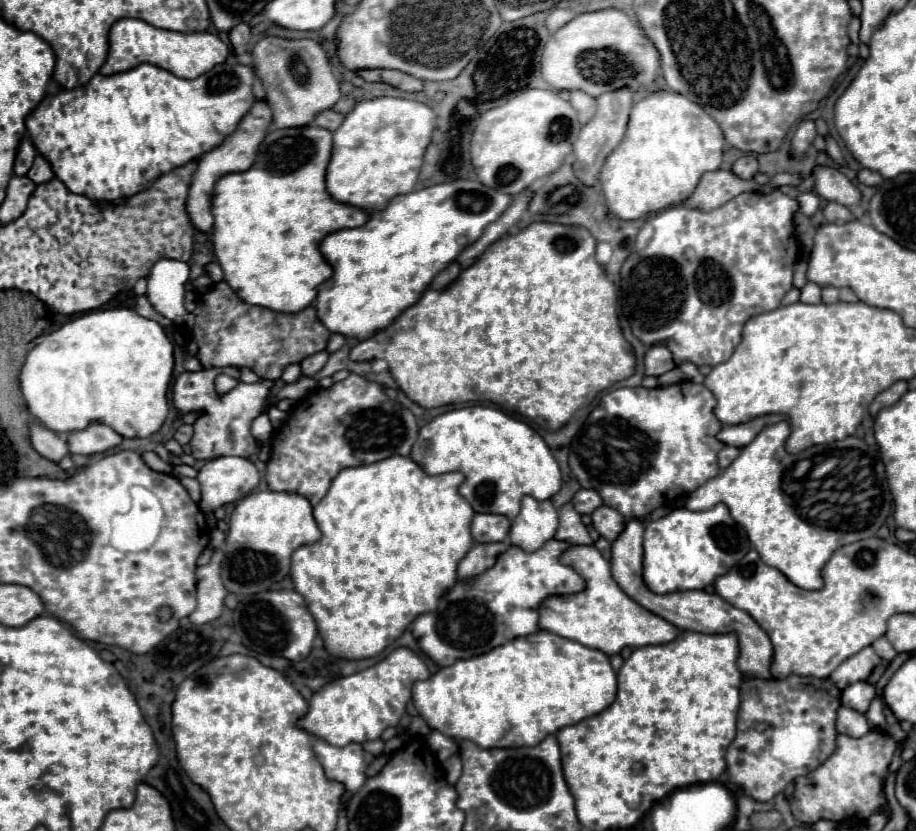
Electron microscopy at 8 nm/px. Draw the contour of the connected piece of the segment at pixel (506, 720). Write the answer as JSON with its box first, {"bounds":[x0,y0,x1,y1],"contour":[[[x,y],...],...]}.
{"bounds":[413,631,617,749],"contour":[[[549,631],[519,637],[495,647],[489,653],[455,661],[453,665],[439,669],[429,679],[417,681],[413,685],[415,709],[427,721],[429,727],[459,741],[473,741],[483,749],[537,745],[547,735],[557,733],[567,725],[577,725],[577,721],[583,721],[585,717],[601,713],[613,703],[615,695],[617,679],[605,653],[589,649],[577,641],[559,637]]]}

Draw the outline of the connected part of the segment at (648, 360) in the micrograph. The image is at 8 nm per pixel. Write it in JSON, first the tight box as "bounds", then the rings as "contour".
{"bounds":[643,345,675,377],"contour":[[[665,345],[649,347],[643,363],[645,363],[645,375],[653,375],[653,377],[659,377],[659,375],[663,375],[675,367],[673,357]]]}

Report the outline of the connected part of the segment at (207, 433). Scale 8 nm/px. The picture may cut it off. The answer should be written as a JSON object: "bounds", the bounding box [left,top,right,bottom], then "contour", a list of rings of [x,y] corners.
{"bounds":[173,367,273,459],"contour":[[[221,367],[221,369],[203,369],[197,373],[181,373],[173,383],[173,405],[177,413],[199,413],[199,417],[193,423],[193,437],[191,437],[191,451],[195,459],[217,459],[225,455],[237,455],[237,457],[253,457],[259,451],[259,445],[255,437],[251,435],[251,423],[253,419],[265,409],[269,391],[273,387],[273,381],[263,383],[237,383],[229,393],[219,395],[215,391],[215,377],[227,373],[233,379],[239,379],[239,369],[235,367]]]}

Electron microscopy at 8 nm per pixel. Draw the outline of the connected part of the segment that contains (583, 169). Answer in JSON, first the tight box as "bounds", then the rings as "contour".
{"bounds":[573,89,633,187],"contour":[[[619,89],[615,93],[603,93],[597,97],[597,113],[595,117],[581,127],[581,133],[577,141],[573,143],[573,171],[579,177],[579,181],[587,187],[593,187],[599,181],[599,171],[605,163],[605,157],[619,145],[619,141],[625,135],[625,127],[629,121],[629,111],[633,105],[633,91],[629,89]]]}

